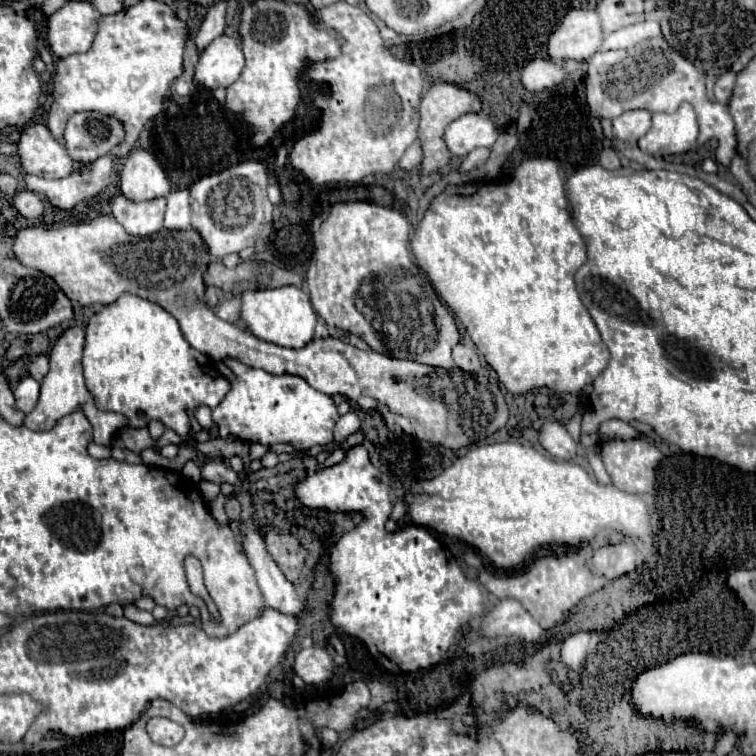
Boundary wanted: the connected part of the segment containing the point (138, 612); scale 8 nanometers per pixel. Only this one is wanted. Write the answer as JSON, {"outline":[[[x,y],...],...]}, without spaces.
{"outline":[[[135,605],[125,607],[125,617],[135,621],[135,623],[141,623],[141,625],[153,625],[155,623],[155,619],[153,619],[153,615],[149,611],[143,611],[143,609],[135,607]]]}

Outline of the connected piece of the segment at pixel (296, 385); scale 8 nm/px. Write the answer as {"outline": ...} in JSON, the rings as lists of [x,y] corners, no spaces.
{"outline":[[[229,357],[223,361],[233,373],[235,381],[225,399],[213,409],[213,421],[219,427],[221,437],[235,435],[247,443],[289,443],[295,449],[323,445],[325,451],[335,449],[333,429],[339,419],[333,397],[313,389],[299,375],[271,375],[263,369],[247,367],[241,361]]]}

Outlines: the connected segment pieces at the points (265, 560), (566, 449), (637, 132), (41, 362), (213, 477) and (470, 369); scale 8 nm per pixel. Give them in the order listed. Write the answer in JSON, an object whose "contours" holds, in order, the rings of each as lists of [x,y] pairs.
{"contours":[[[[241,525],[241,529],[245,535],[243,547],[245,547],[245,553],[247,553],[253,569],[255,569],[257,583],[261,587],[265,603],[281,613],[299,615],[303,609],[303,603],[297,597],[293,583],[289,583],[285,579],[285,575],[281,573],[281,569],[277,567],[277,563],[273,563],[273,557],[269,555],[265,541],[255,531],[251,531],[243,525]]],[[[545,423],[541,427],[539,435],[541,445],[555,457],[555,459],[565,459],[571,461],[575,459],[577,453],[577,443],[571,439],[567,429],[561,423]]],[[[635,109],[613,119],[613,135],[621,141],[637,141],[651,127],[651,113],[645,109]]],[[[39,355],[39,357],[33,359],[33,363],[29,365],[29,373],[31,373],[31,377],[37,379],[37,381],[41,381],[41,379],[47,375],[47,371],[49,371],[49,359],[47,359],[45,355]]],[[[209,461],[205,463],[205,467],[201,469],[201,479],[205,481],[213,481],[213,483],[237,483],[243,475],[237,475],[231,467],[227,467],[223,461]]],[[[463,343],[455,345],[453,347],[453,359],[455,359],[455,365],[467,373],[477,373],[481,369],[481,363],[479,363],[479,355],[473,347],[467,347]]]]}

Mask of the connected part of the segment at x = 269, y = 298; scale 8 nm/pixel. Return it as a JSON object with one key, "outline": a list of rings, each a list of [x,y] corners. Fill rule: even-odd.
{"outline":[[[299,287],[245,291],[241,295],[241,301],[243,301],[241,319],[255,337],[281,347],[293,347],[293,349],[305,347],[309,341],[315,339],[317,311],[313,309],[309,295]]]}

